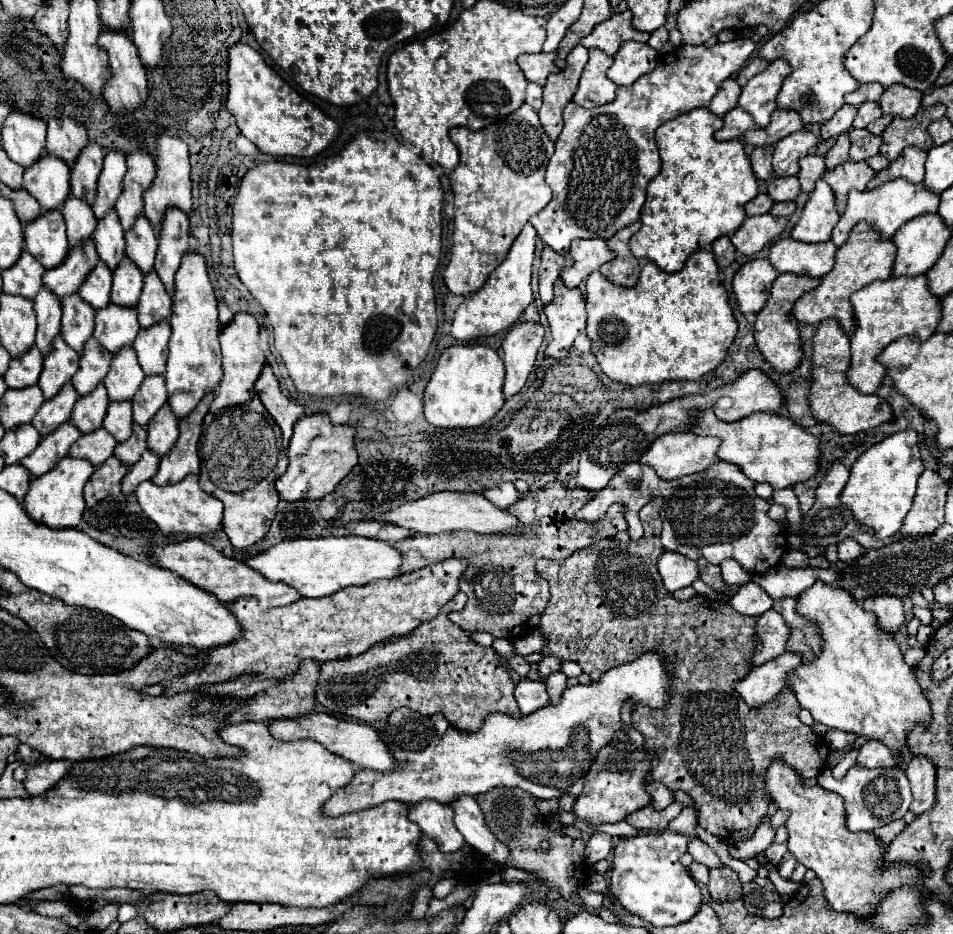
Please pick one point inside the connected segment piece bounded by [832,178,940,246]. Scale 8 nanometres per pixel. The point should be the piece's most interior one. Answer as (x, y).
(895, 203)

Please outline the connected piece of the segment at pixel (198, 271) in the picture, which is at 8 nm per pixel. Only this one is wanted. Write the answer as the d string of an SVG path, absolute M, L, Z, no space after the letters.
M192 252L192 256L184 256L178 272L176 272L176 294L174 308L170 316L172 336L170 336L170 354L166 368L166 388L168 388L168 404L178 420L188 416L192 408L202 400L208 390L218 388L218 380L222 378L222 356L220 356L220 320L218 320L218 300L214 288L208 278L206 262L200 254Z

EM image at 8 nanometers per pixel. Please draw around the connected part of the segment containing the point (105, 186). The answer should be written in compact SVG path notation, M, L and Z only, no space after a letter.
M108 152L104 158L104 168L98 178L98 198L92 206L98 220L102 220L116 204L122 192L122 180L126 176L126 158L120 152Z

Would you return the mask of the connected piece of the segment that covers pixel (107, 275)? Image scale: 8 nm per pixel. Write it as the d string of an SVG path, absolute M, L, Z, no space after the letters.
M98 262L78 294L94 310L102 310L110 304L110 288L112 288L112 272L102 262Z

